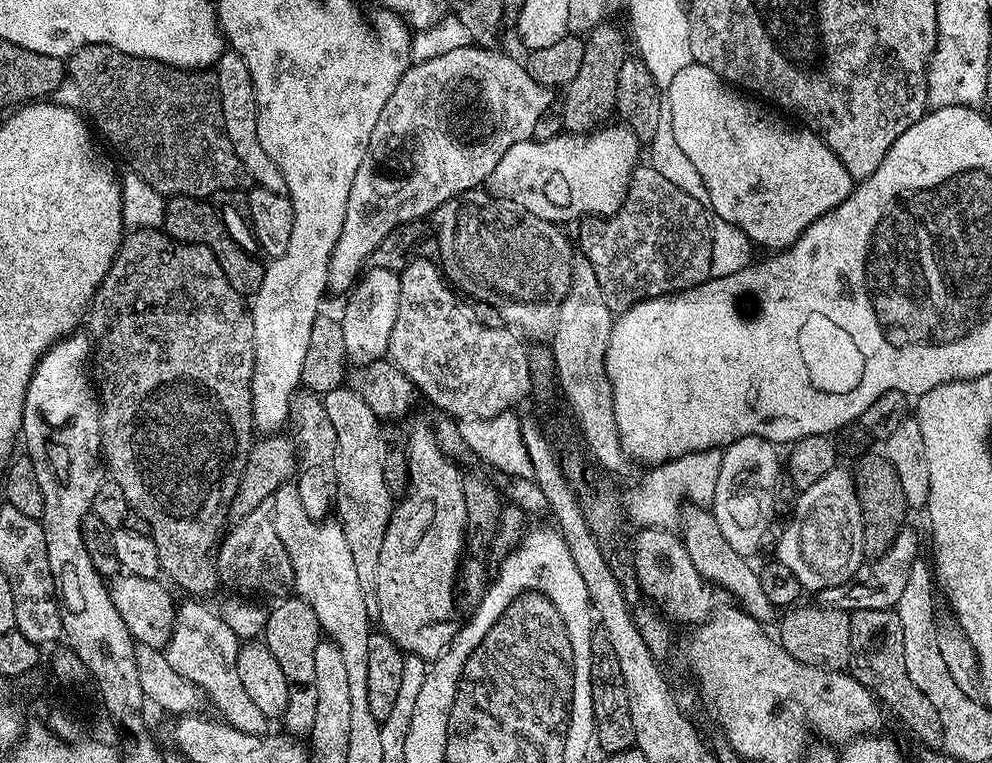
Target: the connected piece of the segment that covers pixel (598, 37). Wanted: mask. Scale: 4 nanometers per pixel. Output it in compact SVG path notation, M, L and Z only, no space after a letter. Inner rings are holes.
M605 22L598 25L597 28L592 29L591 32L587 33L586 39L584 40L584 53L582 54L582 67L578 70L578 75L574 78L574 82L570 82L562 92L562 101L564 104L564 127L569 133L572 134L587 134L596 131L597 128L601 127L609 119L608 115L613 115L616 112L616 91L618 90L618 70L622 70L622 62L626 58L626 52L624 52L624 36L626 40L626 32L619 28L618 25L612 24L613 22Z

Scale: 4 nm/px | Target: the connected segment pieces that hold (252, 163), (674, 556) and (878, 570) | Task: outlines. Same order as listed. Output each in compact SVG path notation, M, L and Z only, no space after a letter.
M225 50L220 59L214 65L216 81L218 82L218 94L222 102L222 118L226 126L226 134L230 138L230 146L234 146L234 154L238 154L238 162L246 169L249 177L259 187L275 192L287 193L286 178L278 166L262 150L262 142L258 142L258 118L256 117L256 95L254 94L254 82L250 78L250 70L239 52Z
M658 528L654 535L640 534L636 540L636 582L639 591L645 592L649 601L662 606L662 612L669 621L681 620L687 626L695 626L705 619L706 614L713 611L713 585L698 572L698 566L690 562L690 554L686 554L683 539L673 529Z
M900 531L894 538L890 550L886 550L886 554L865 559L852 579L833 588L819 589L819 603L826 608L843 608L851 611L895 609L898 598L902 598L902 589L910 579L910 568L921 555L919 538L908 531Z

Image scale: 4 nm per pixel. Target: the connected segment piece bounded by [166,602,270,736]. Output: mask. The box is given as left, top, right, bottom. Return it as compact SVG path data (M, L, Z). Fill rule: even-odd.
M192 602L196 604L180 604L179 607L177 607L176 610L176 621L172 624L172 637L168 640L168 646L166 649L166 655L168 657L168 661L170 662L170 666L174 670L178 670L178 674L182 674L190 683L195 684L197 688L200 689L201 693L205 697L209 696L210 699L212 699L212 704L214 707L217 708L218 711L221 712L223 723L229 724L230 726L234 726L238 730L242 730L246 734L254 734L255 736L267 733L269 731L268 726L270 726L270 720L265 717L260 710L258 710L258 707L254 706L254 703L250 702L249 695L246 694L245 690L242 688L241 679L238 678L238 666L236 663L238 662L238 654L240 652L240 648L242 645L241 637L238 637L234 634L234 630L230 630L230 626L226 626L226 622L222 622L222 618L219 614L217 614L215 611L212 612L210 609L207 608L206 605L204 605L204 602Z

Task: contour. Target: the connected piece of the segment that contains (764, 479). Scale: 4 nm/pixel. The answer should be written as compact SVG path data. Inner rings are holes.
M757 436L738 438L738 442L723 449L718 490L714 490L710 510L716 515L726 542L730 542L730 546L746 558L752 558L759 550L764 535L765 538L769 535L774 524L773 512L780 476L782 480L782 456L776 452L779 452L777 445Z

